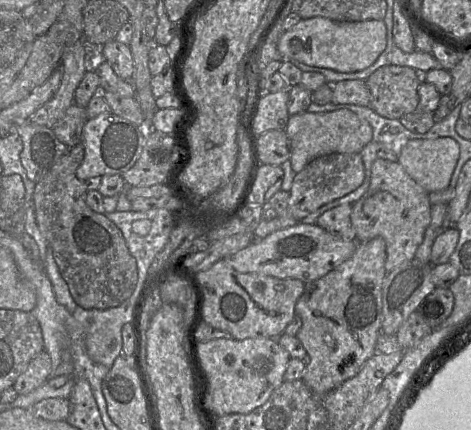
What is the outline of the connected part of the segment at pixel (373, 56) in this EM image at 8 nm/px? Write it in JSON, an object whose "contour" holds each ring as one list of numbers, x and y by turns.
{"contour":[[316,16,301,19,284,31,278,41,283,60,299,61,309,66,337,72,357,72,371,66,385,50,387,30,383,20,334,21]]}

